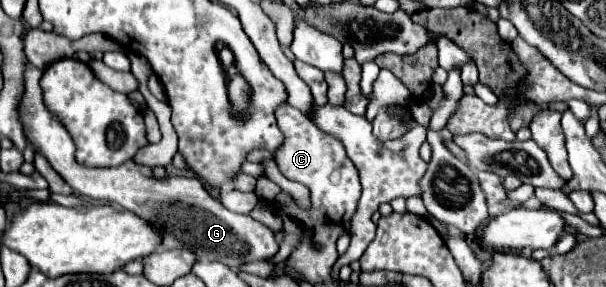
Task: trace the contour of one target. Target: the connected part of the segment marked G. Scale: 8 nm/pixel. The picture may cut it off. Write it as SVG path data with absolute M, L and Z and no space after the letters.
M24 61L24 95L20 99L20 121L24 127L24 135L26 139L36 147L36 151L40 155L44 155L48 159L48 163L52 165L54 171L58 171L62 175L62 179L68 181L68 185L82 197L90 197L90 199L98 199L98 201L108 201L108 203L118 203L120 207L124 207L126 211L136 213L138 217L142 217L144 221L148 221L162 237L160 247L164 249L188 249L192 253L196 253L198 259L204 261L220 261L228 267L238 267L242 263L250 263L250 261L264 261L268 257L272 257L278 251L278 243L276 237L272 233L270 227L262 225L260 221L254 221L250 215L240 215L234 213L230 209L226 209L222 205L220 199L212 197L204 183L198 177L164 177L164 179L156 179L152 173L152 167L144 167L140 163L136 163L134 159L118 165L118 167L106 167L106 169L90 169L84 167L76 161L74 157L74 143L72 137L68 135L66 127L60 123L60 119L44 105L44 97L42 97L42 87L40 87L40 79L42 79L42 71L38 71L36 67L32 67L32 63Z

